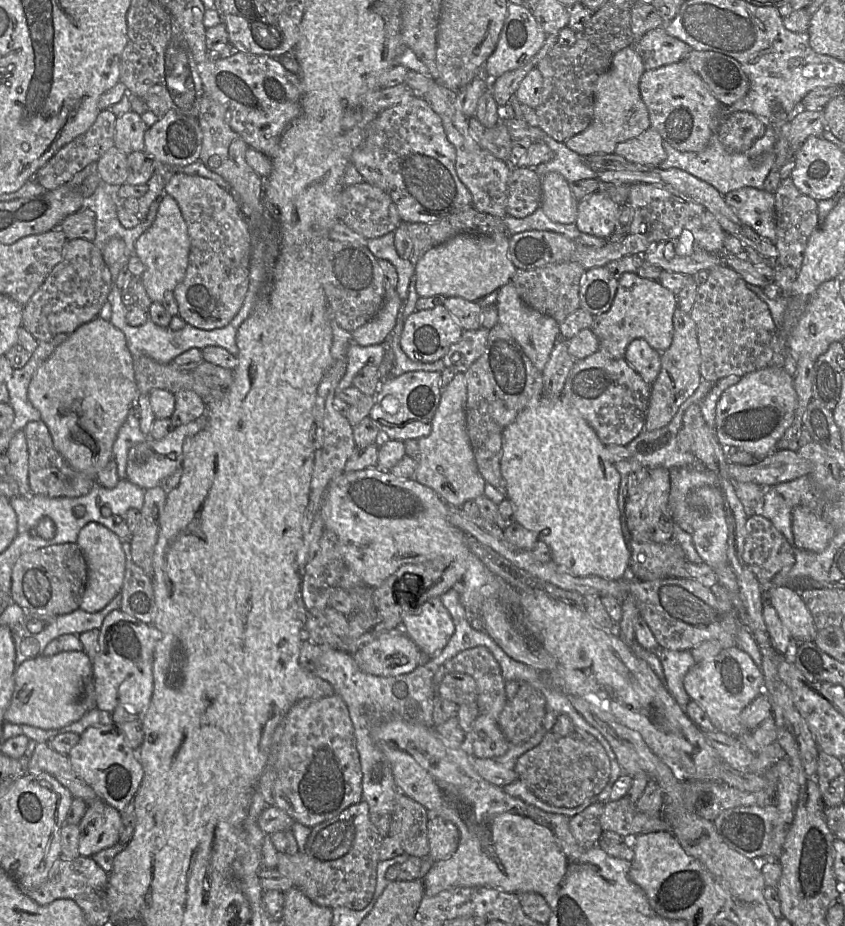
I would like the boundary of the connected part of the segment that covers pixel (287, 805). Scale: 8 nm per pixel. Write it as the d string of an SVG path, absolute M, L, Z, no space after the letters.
M333 694L320 699L299 700L289 709L283 724L284 730L274 763L274 806L284 810L295 822L312 828L338 816L349 806L359 803L362 800L360 758L349 709L342 697Z

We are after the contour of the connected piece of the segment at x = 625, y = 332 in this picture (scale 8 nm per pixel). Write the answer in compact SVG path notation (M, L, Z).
M624 273L618 280L611 308L594 317L591 329L599 340L599 350L616 359L625 358L630 342L641 338L660 355L663 354L672 342L673 315L676 308L677 296L659 281L642 278L637 273Z

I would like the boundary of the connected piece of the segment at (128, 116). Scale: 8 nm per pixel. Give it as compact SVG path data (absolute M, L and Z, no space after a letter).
M128 111L116 120L114 145L127 156L132 152L144 151L144 136L147 124L135 111Z

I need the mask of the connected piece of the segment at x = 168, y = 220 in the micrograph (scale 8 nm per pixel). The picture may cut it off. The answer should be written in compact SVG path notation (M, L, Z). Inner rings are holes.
M169 194L163 196L153 224L137 239L135 253L144 265L140 278L149 297L152 302L162 303L166 293L173 291L183 280L190 253L187 225L177 201Z

